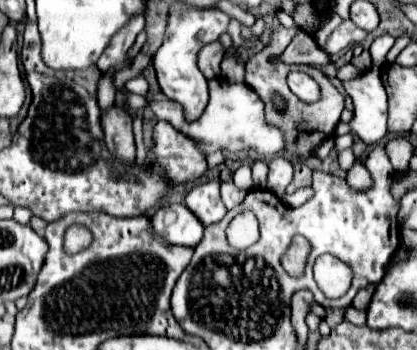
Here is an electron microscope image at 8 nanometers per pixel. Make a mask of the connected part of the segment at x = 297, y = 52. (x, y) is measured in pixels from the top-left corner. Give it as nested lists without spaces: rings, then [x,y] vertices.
[[[304,30],[290,42],[290,46],[280,54],[280,60],[286,64],[310,64],[310,66],[326,66],[330,64],[330,56],[320,50],[314,36]]]

